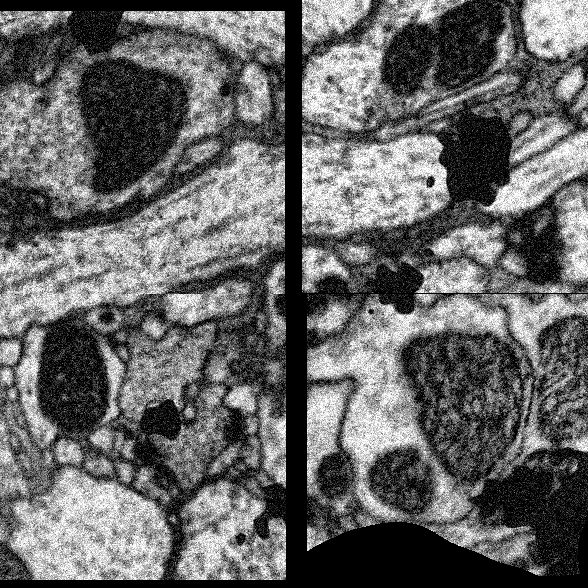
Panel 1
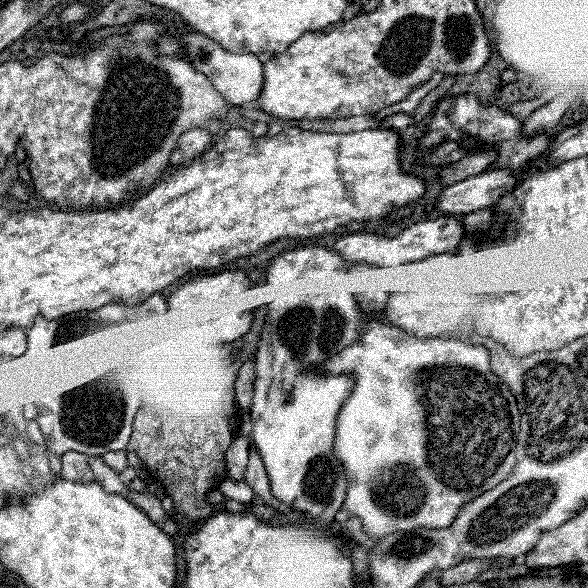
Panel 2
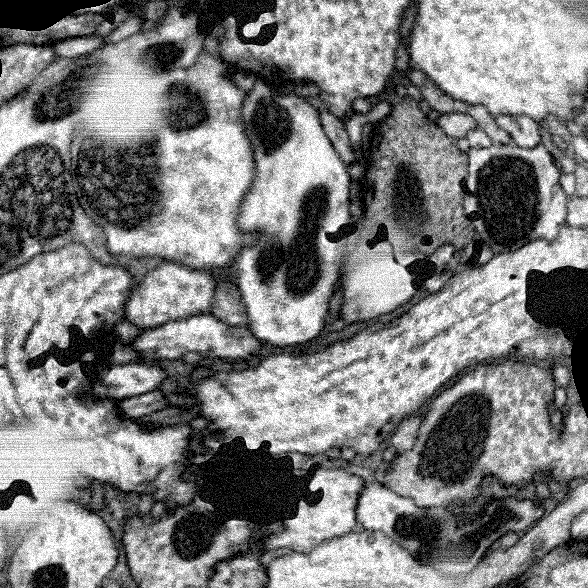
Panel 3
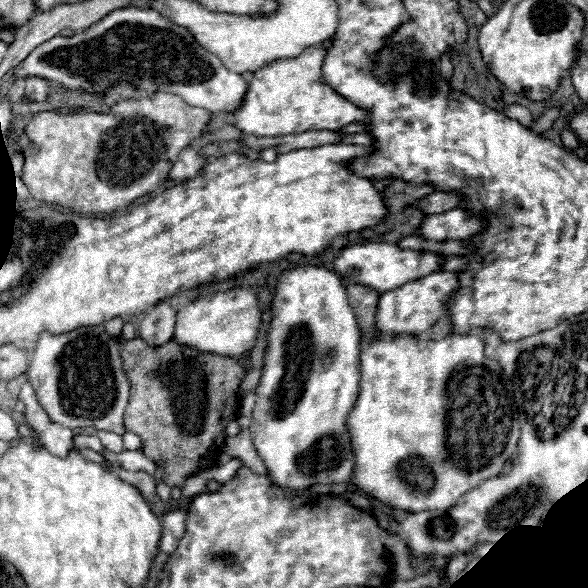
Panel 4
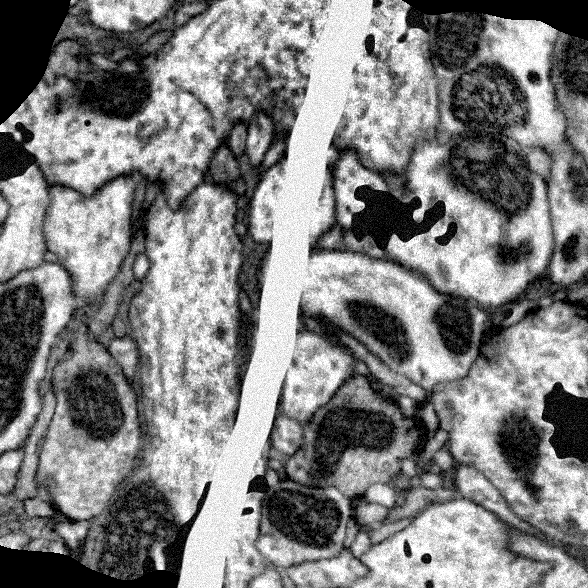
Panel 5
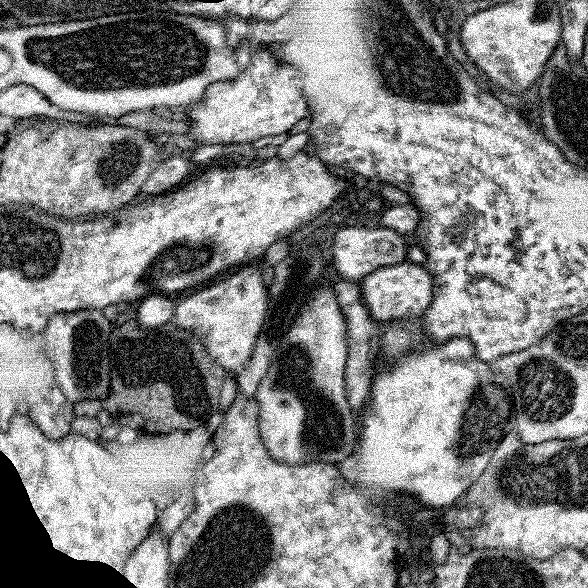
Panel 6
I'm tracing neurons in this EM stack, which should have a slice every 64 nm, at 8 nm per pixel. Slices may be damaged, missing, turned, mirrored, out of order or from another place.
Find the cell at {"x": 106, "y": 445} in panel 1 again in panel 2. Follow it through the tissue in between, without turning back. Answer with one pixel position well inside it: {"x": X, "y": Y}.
{"x": 118, "y": 460}

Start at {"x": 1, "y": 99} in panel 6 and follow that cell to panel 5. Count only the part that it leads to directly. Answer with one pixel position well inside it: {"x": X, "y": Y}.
{"x": 3, "y": 474}

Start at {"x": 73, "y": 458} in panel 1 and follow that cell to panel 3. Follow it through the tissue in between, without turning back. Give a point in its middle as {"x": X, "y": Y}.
{"x": 524, "y": 132}

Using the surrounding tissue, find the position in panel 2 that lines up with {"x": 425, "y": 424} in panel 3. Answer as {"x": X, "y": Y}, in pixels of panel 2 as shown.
{"x": 163, "y": 156}

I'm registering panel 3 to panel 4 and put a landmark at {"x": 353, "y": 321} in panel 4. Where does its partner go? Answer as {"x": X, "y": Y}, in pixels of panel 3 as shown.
{"x": 243, "y": 285}

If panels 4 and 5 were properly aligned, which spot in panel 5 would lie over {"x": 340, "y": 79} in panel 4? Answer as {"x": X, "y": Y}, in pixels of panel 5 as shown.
{"x": 91, "y": 172}

